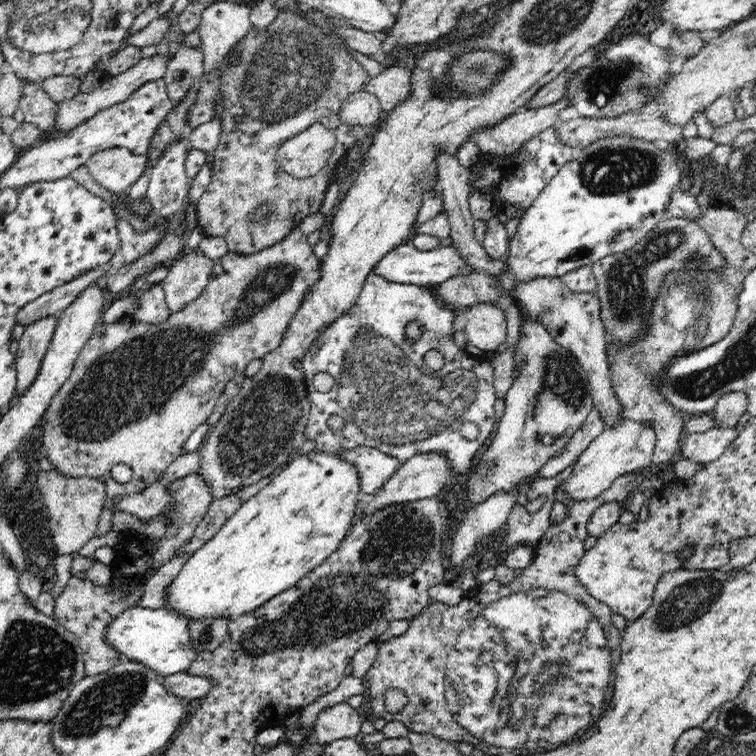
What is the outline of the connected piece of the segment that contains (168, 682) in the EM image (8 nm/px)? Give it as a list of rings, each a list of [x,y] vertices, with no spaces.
[[[187,671],[162,677],[161,680],[164,681],[164,689],[168,690],[168,693],[188,702],[202,700],[215,683],[211,678],[192,676]]]

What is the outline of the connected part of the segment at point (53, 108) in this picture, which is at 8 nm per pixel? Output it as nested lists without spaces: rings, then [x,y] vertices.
[[[22,81],[21,97],[18,103],[24,114],[24,122],[35,124],[44,137],[51,136],[58,105],[42,89],[42,83]]]

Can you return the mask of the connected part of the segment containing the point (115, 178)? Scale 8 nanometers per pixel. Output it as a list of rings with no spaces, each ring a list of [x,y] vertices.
[[[116,147],[96,152],[84,165],[102,188],[111,193],[126,194],[148,170],[147,160],[147,155],[137,155],[127,148]]]

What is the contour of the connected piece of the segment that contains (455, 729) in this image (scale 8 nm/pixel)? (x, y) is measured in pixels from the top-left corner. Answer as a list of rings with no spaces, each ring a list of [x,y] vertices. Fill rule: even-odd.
[[[492,582],[484,583],[482,590],[479,586],[470,586],[462,597],[462,602],[454,606],[445,605],[438,601],[431,603],[422,612],[409,619],[409,627],[401,635],[390,637],[381,641],[378,646],[377,657],[374,663],[364,675],[367,684],[367,696],[372,707],[372,720],[382,718],[386,722],[402,722],[406,728],[415,733],[430,733],[442,740],[451,743],[468,742],[480,750],[494,750],[494,746],[484,744],[482,739],[476,738],[468,729],[462,728],[454,718],[447,705],[448,684],[444,679],[444,662],[456,644],[460,631],[468,626],[472,618],[476,618],[484,606],[478,602],[492,600],[490,598],[490,586]],[[434,612],[442,614],[439,629],[434,631],[429,624],[429,618]],[[388,688],[402,690],[409,699],[408,704],[399,713],[388,713],[384,709],[384,694]]]

